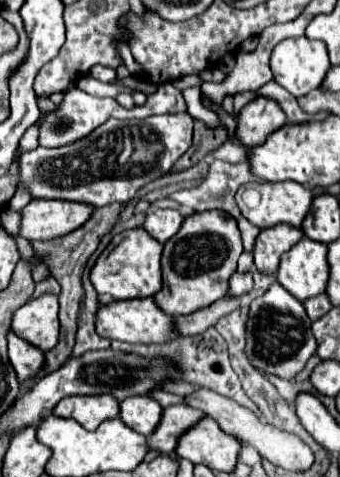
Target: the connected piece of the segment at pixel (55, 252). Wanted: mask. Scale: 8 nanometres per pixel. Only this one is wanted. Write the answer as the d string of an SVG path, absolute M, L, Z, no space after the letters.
M111 203L111 205L99 207L99 209L93 211L91 219L83 227L75 229L73 233L63 235L63 237L55 237L55 239L47 239L47 241L31 241L35 253L45 257L45 265L51 269L53 277L61 285L61 293L59 293L61 335L59 335L57 347L53 347L51 351L45 353L45 367L43 367L41 375L47 375L47 373L55 371L57 367L61 367L61 363L65 363L71 357L71 349L75 345L75 331L77 331L77 311L79 311L79 305L81 305L81 299L83 299L83 285L81 285L83 267L85 267L89 255L97 249L99 239L103 235L107 235L113 229L113 225L119 221L119 215L121 215L123 209L125 209L125 203Z

